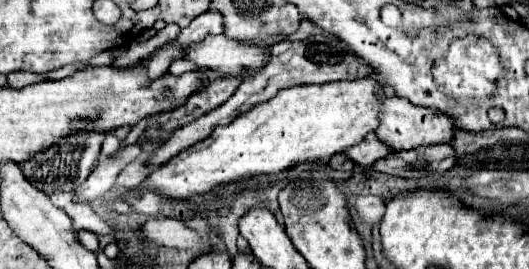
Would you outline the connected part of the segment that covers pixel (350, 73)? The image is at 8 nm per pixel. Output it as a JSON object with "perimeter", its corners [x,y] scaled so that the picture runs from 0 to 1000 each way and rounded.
{"perimeter":[[[595,130],[595,138],[580,138],[573,152],[546,152],[535,145],[527,160],[520,160],[512,175],[512,234],[501,242],[490,271],[482,271],[478,286],[459,294],[459,309],[452,316],[452,331],[444,338],[444,353],[425,375],[418,398],[395,413],[391,428],[376,435],[372,450],[335,480],[319,524],[304,532],[289,576],[282,584],[282,599],[289,613],[304,613],[312,599],[319,599],[323,584],[338,576],[342,561],[350,561],[353,546],[384,524],[388,509],[395,509],[403,494],[406,472],[414,465],[433,465],[444,435],[452,435],[456,420],[478,405],[486,383],[509,375],[512,361],[524,353],[524,338],[543,331],[543,323],[558,323],[558,316],[573,316],[573,309],[622,309],[622,301],[648,301],[648,294],[679,294],[679,286],[698,286],[705,271],[705,257],[698,257],[690,242],[690,227],[682,227],[645,145],[629,138],[629,130]]]}

